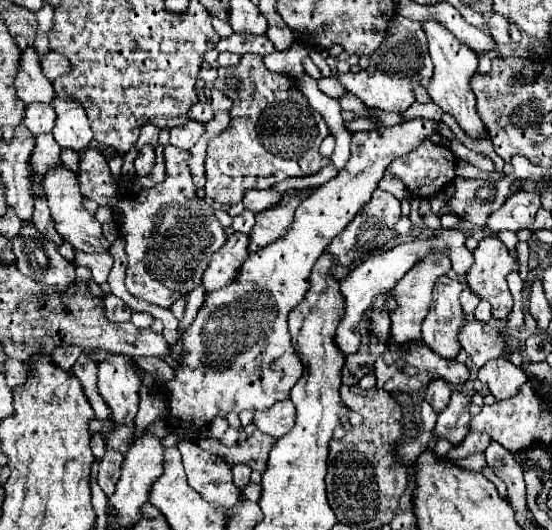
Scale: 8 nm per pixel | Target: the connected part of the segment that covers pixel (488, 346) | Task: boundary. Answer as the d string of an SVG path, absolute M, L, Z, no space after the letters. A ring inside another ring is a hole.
M466 321L466 325L458 333L458 341L462 349L470 355L476 367L482 367L490 359L498 359L507 350L507 355L514 365L524 371L527 377L533 377L523 368L523 358L506 342L504 335L488 335L480 321Z

